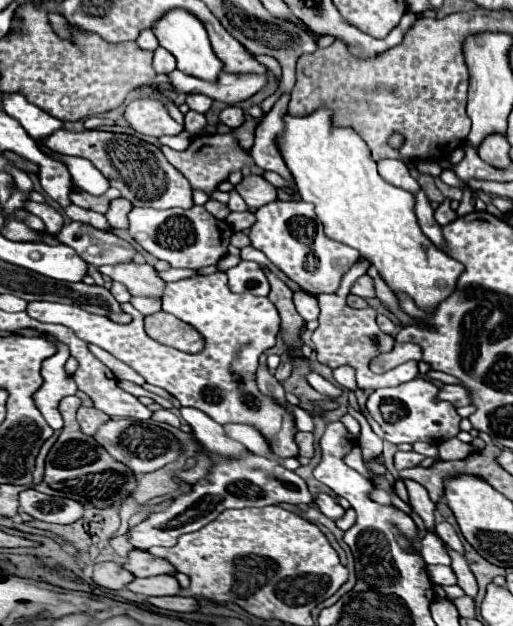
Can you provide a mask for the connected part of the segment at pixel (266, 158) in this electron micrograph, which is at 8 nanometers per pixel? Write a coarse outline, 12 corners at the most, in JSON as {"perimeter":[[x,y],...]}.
{"perimeter":[[287,105],[275,107],[259,123],[251,157],[263,171],[281,175],[285,163],[275,145]]}

